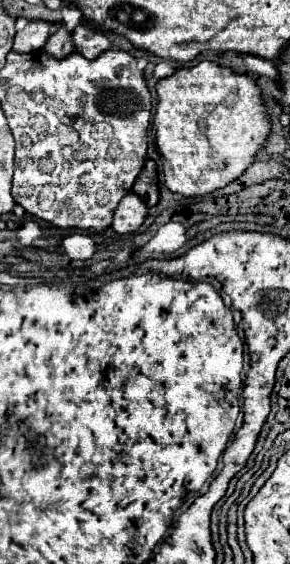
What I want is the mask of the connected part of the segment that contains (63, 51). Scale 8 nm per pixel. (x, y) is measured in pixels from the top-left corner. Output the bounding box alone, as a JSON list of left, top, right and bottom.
[43,26,75,58]

